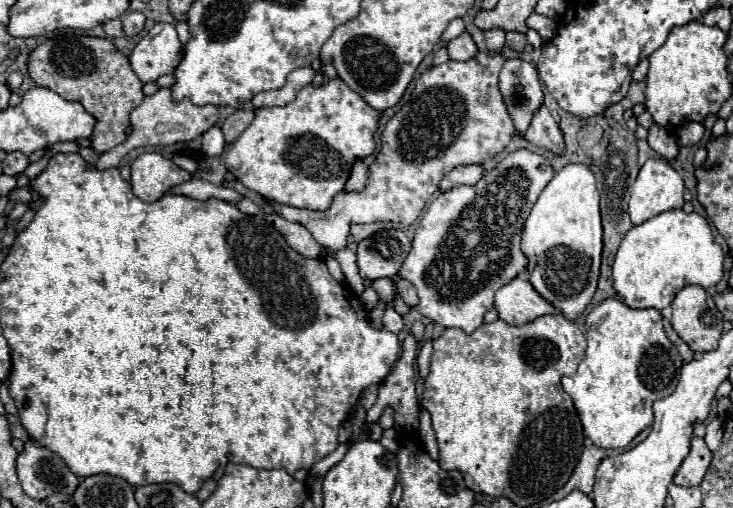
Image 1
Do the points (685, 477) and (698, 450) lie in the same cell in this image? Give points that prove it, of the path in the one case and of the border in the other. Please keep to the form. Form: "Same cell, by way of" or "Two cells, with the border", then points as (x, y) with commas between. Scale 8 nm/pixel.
Same cell, by way of (686, 473)

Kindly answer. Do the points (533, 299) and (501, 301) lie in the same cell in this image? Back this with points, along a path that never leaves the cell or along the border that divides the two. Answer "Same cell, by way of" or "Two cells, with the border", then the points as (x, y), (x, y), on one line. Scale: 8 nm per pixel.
Same cell, by way of (517, 299)

